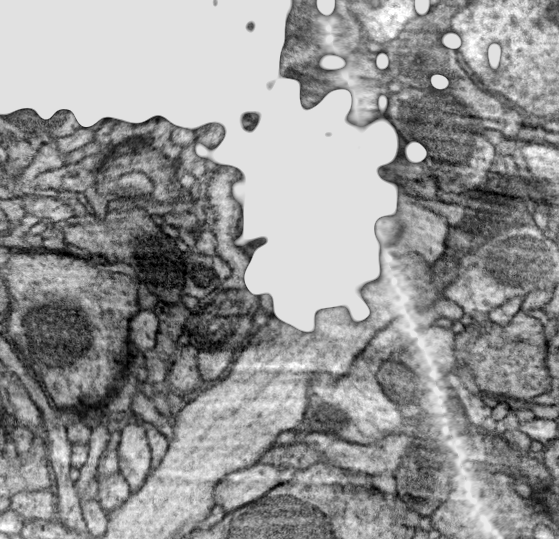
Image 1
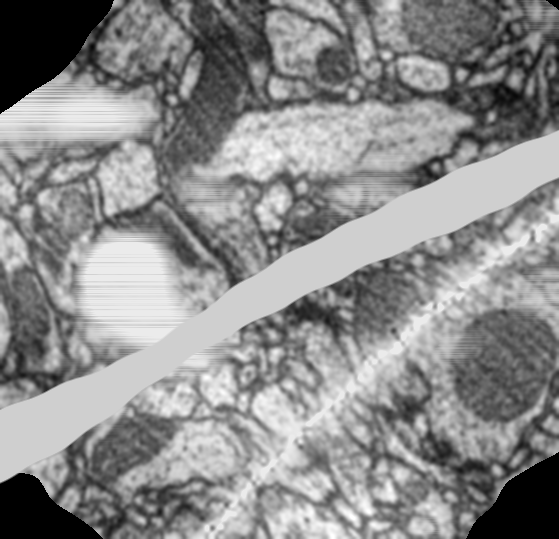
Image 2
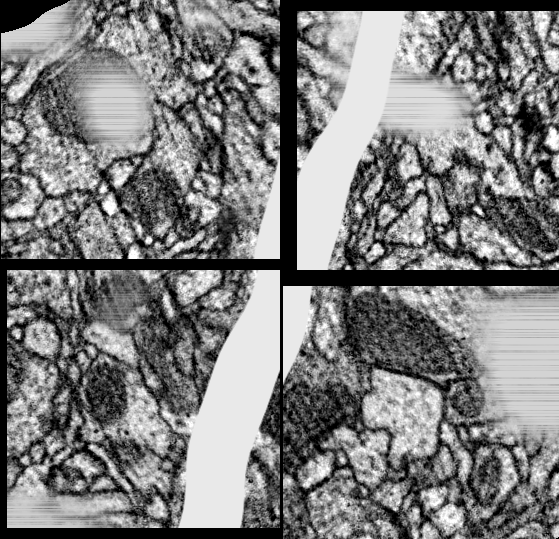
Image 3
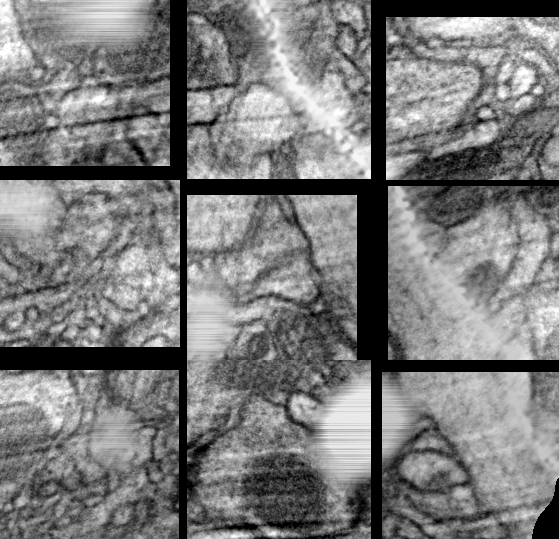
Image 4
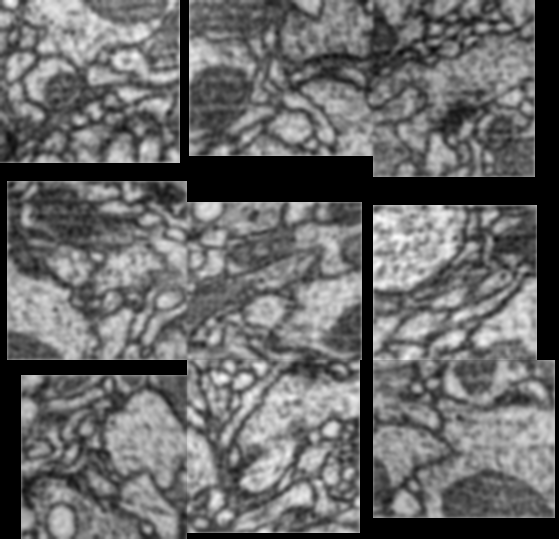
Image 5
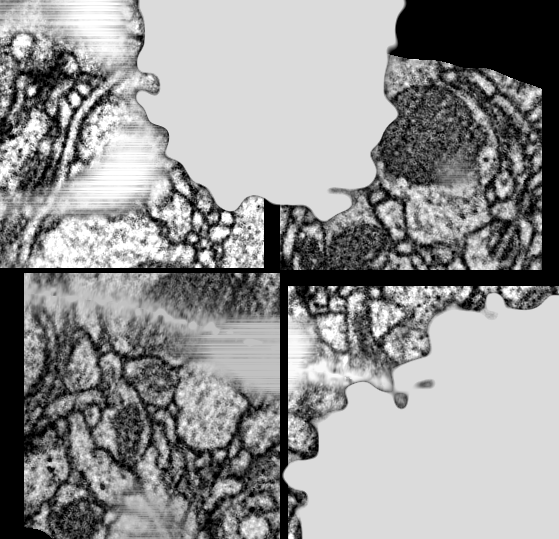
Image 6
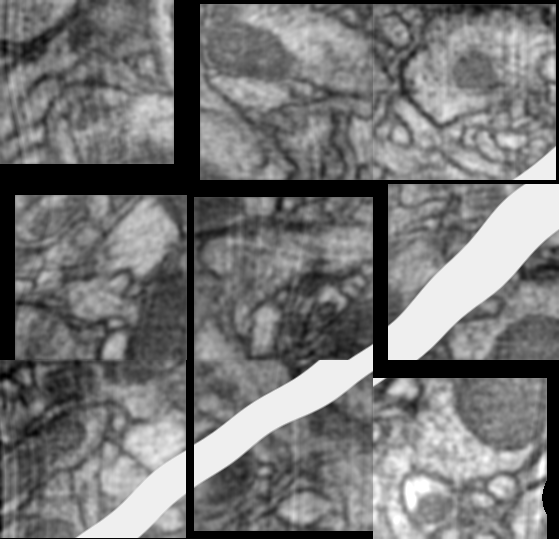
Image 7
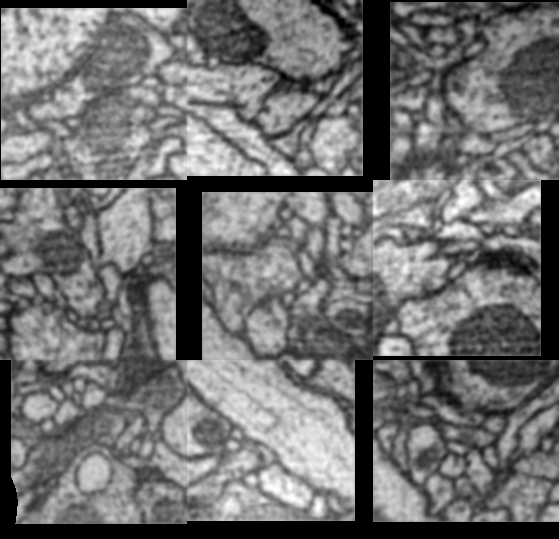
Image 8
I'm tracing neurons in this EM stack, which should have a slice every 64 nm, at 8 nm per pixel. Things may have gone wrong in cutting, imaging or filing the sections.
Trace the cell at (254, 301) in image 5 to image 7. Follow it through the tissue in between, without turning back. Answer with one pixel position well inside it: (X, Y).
(121, 484)

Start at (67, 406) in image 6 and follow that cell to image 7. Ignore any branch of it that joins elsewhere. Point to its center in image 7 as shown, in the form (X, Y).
(100, 206)

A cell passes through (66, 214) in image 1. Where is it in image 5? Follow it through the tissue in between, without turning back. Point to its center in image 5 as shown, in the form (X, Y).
(173, 346)

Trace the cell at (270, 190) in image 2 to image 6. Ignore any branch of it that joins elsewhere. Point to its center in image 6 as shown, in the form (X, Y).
(331, 327)

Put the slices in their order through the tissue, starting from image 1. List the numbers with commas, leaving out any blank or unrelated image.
1, 4, 8, 2, 7, 3, 5, 6

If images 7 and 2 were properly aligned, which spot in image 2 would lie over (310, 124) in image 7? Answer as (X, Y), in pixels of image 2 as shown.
(225, 385)

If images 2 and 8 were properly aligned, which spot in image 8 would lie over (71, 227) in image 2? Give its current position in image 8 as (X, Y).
(116, 153)

